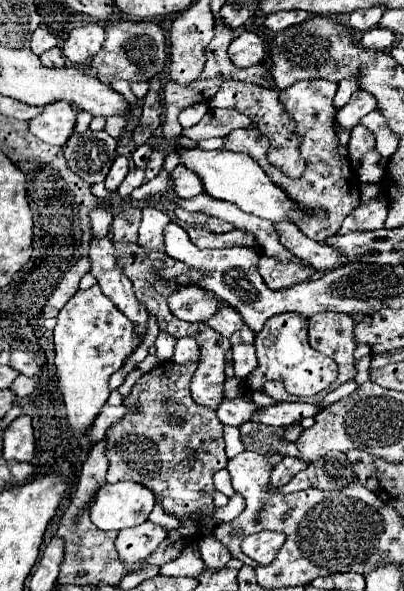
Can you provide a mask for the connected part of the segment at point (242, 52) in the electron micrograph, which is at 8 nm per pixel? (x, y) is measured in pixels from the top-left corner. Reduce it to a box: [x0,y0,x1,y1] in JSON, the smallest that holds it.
[229,32,265,68]

